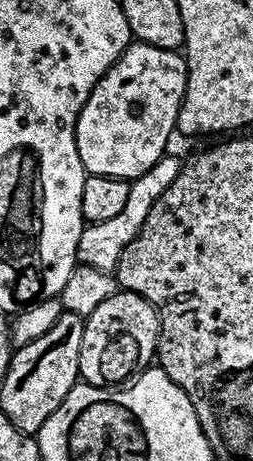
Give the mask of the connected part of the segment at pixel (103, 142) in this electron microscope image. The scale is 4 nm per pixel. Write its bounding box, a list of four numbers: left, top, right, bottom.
[75,42,187,181]

